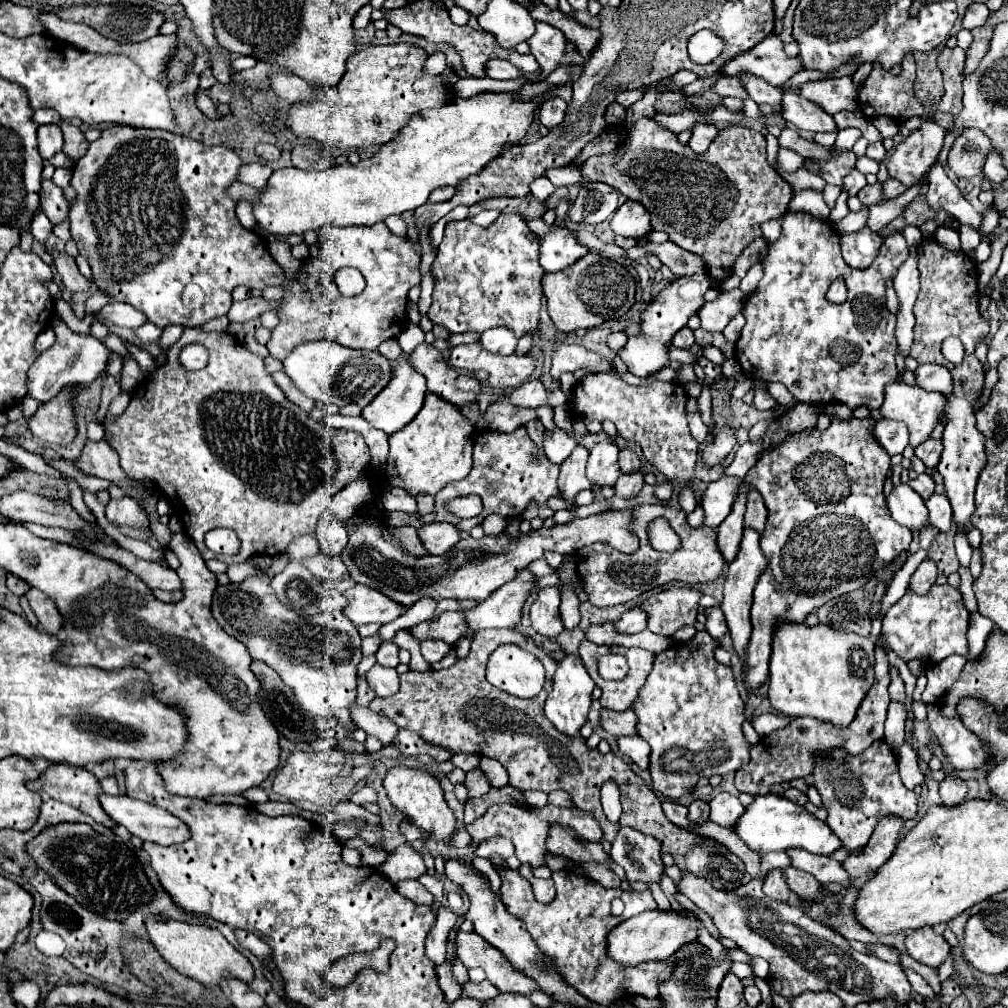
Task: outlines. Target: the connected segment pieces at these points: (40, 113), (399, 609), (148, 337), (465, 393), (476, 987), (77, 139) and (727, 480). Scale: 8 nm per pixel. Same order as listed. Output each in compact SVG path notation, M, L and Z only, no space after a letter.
M35 110L35 114L33 114L33 122L35 124L57 124L61 118L59 118L59 114L55 112L55 110Z
M355 584L347 592L343 592L343 596L347 598L347 606L343 612L355 626L369 622L387 624L405 612L401 604L363 584Z
M151 322L143 324L141 328L135 330L135 334L143 340L143 342L159 342L159 336L161 336L161 330L157 326L153 326Z
M425 342L419 344L407 358L413 368L427 378L427 390L449 404L461 406L475 402L475 396L481 392L481 386L475 378L457 374L455 368L443 360L441 352Z
M483 980L479 984L467 982L467 984L463 984L463 988L465 988L467 996L473 996L477 1000L493 1000L493 998L499 996L499 990L489 980Z
M59 124L61 130L63 130L63 138L65 138L65 146L63 146L63 152L73 160L77 162L77 158L81 158L81 154L85 154L85 150L89 148L89 142L85 140L83 132L75 126L69 126L69 124Z
M723 476L707 486L701 498L701 508L705 512L705 520L703 520L705 526L717 528L729 516L739 484L741 484L741 478Z

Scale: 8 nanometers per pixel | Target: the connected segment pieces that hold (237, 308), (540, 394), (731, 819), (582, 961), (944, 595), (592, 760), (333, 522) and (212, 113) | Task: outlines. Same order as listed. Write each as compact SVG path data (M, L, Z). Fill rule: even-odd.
M247 298L243 302L233 302L231 310L227 312L227 318L229 322L247 322L247 320L253 320L257 316L261 316L265 310L277 310L279 302L267 302L263 298Z
M529 380L525 382L521 388L513 390L511 394L505 394L505 398L509 398L515 406L521 408L537 408L541 404L549 404L549 406L559 406L563 404L563 392L561 390L545 390L545 386L539 380Z
M719 792L711 802L711 822L733 830L733 826L737 824L737 818L745 812L745 806L731 794L727 792Z
M491 854L489 860L503 882L501 900L505 902L507 910L527 924L527 932L531 934L531 938L537 942L543 954L547 954L555 962L557 972L561 972L561 976L569 982L569 986L573 986L587 1000L603 1006L627 996L639 996L639 994L647 998L659 996L657 978L667 968L667 962L643 962L637 966L619 966L607 956L605 950L605 938L617 924L649 908L657 908L649 890L633 892L623 888L603 888L599 882L593 880L587 882L587 878L583 878L583 874L579 874L577 870L557 870L553 872L557 888L555 900L551 904L539 904L531 892L529 880L523 878L519 870L511 870L505 858L499 854ZM613 898L621 898L625 904L621 916L615 916L611 912ZM601 962L609 962L603 972L599 970Z
M949 584L931 586L931 590L923 596L907 594L895 602L887 614L883 616L881 634L887 640L887 646L905 662L909 658L923 658L925 662L941 662L951 654L967 654L967 628L969 628L969 612L963 606L961 592Z
M479 630L471 642L471 652L467 658L459 658L451 668L445 670L427 670L427 672L405 672L401 674L401 690L389 698L375 698L371 702L371 710L391 718L399 728L413 730L421 734L427 742L447 748L453 754L471 752L483 754L487 758L495 758L501 762L509 774L509 782L519 790L565 790L573 798L575 808L585 810L597 818L603 834L607 840L617 836L621 826L635 828L647 836L659 840L661 850L669 854L685 856L691 846L695 844L711 844L713 840L697 838L691 830L671 824L663 810L661 800L657 794L631 770L631 766L615 756L613 752L601 754L597 748L587 748L585 738L575 734L569 738L561 734L543 714L545 696L551 692L553 674L557 662L551 658L549 652L539 650L533 642L525 640L523 634L517 630ZM501 644L517 644L527 652L535 654L545 670L547 682L543 690L533 700L519 700L515 696L505 694L499 688L493 688L485 678L485 666L491 652ZM613 780L621 792L623 814L619 824L611 824L601 808L599 790L605 782Z
M323 512L315 532L319 546L325 554L339 556L347 544L347 530L341 520L337 520L331 512Z
M197 90L195 100L197 100L197 108L199 108L199 110L209 118L209 120L221 120L221 118L223 118L223 116L217 112L213 100L205 96L205 90Z

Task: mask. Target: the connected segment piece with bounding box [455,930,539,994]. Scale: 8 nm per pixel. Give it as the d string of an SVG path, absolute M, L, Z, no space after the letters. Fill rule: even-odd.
M459 931L455 938L457 942L457 956L465 968L481 966L487 972L487 978L501 990L501 992L513 992L513 994L531 994L533 990L539 990L537 982L533 982L529 976L513 970L509 960L487 940L483 940L475 932Z

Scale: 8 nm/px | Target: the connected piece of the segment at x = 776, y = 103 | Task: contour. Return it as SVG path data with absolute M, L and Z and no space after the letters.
M737 74L737 78L741 80L741 86L745 86L747 94L757 104L771 104L775 108L775 114L779 116L779 112L781 112L781 90L777 86L771 86L753 74Z

